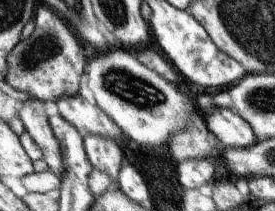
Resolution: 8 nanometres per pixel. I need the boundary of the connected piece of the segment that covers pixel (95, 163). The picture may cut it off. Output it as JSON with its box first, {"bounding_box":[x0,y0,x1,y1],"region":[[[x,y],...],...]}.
{"bounding_box":[83,135,124,189],"region":[[[86,135],[83,137],[84,148],[93,169],[112,177],[112,187],[120,189],[118,173],[124,162],[124,153],[112,137],[102,135]]]}

